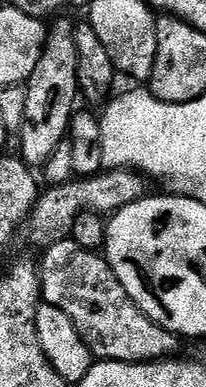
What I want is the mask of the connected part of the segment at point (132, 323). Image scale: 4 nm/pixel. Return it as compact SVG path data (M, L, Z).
M68 238L57 242L52 248L46 249L42 256L43 265L38 265L37 268L42 299L49 306L57 306L57 310L65 310L65 314L69 314L69 318L73 318L73 326L77 326L77 334L81 334L85 346L89 346L92 357L96 361L112 360L126 364L149 364L174 357L178 353L175 351L181 344L180 337L150 320L136 306L133 298L129 298L129 294L125 294L125 286L121 286L117 274L113 274L111 263L107 261L106 255L85 250L81 246L77 246L75 240Z

